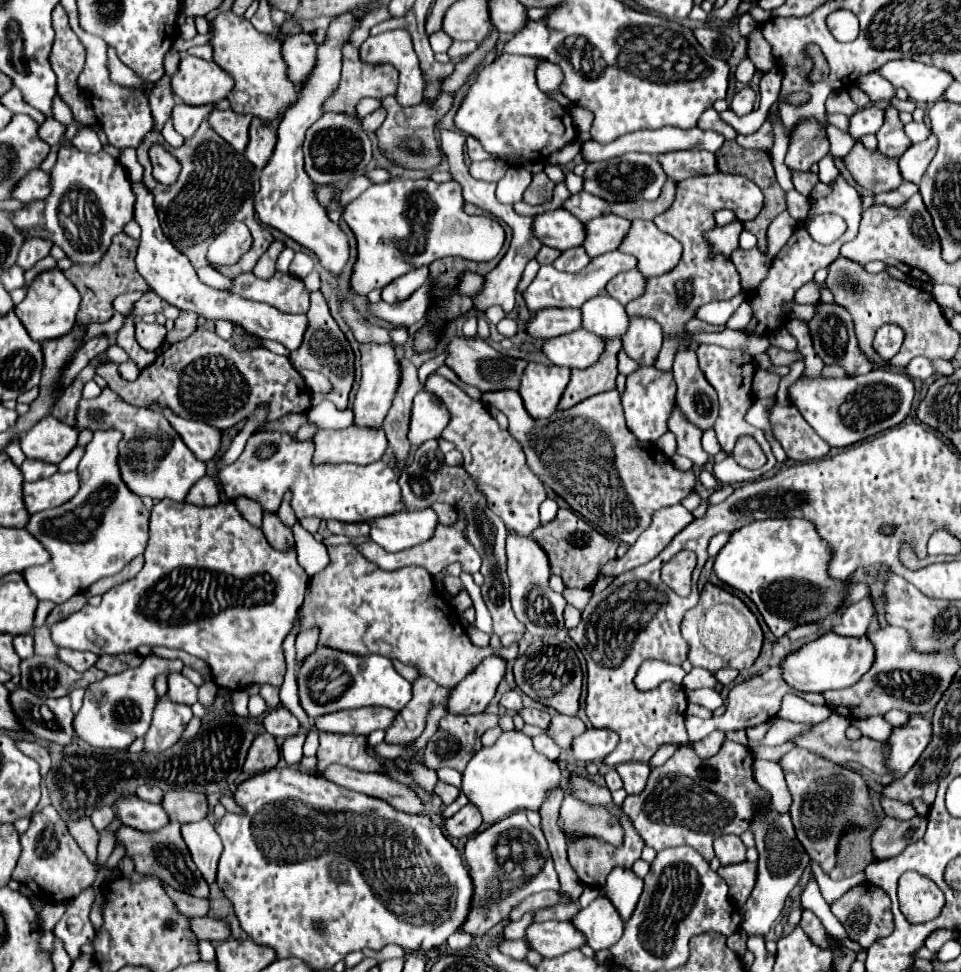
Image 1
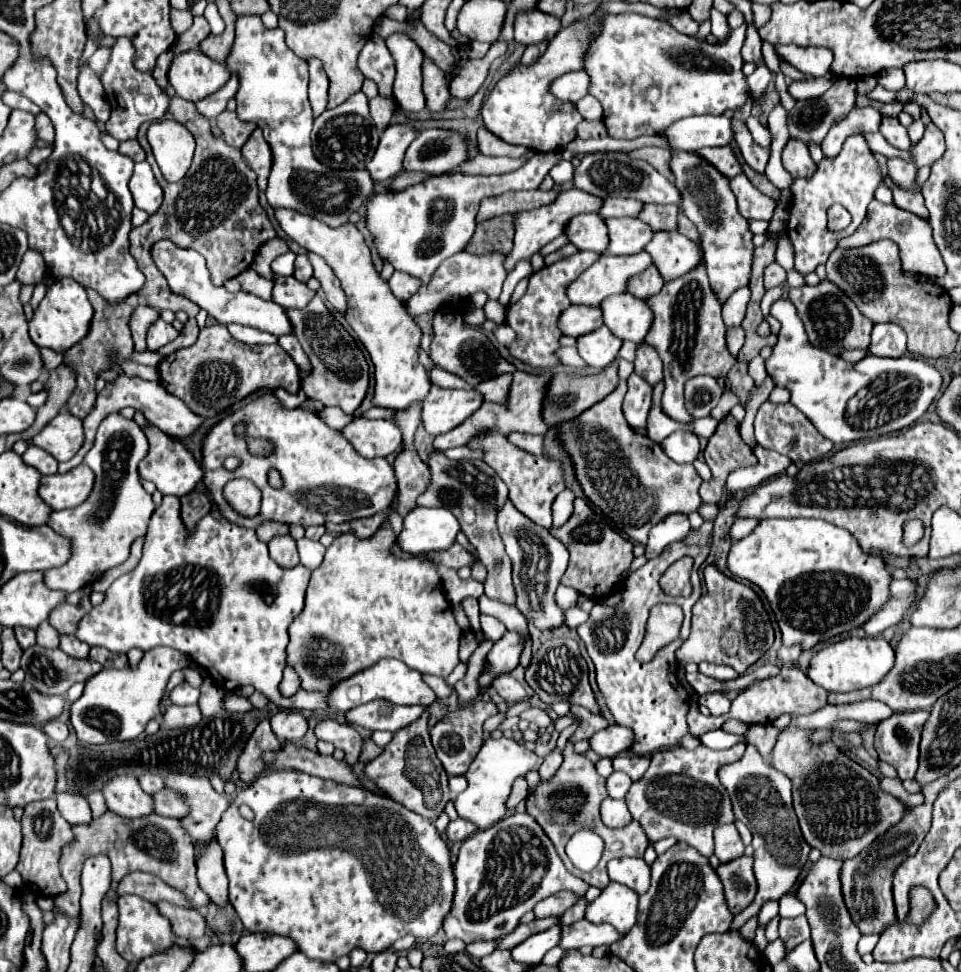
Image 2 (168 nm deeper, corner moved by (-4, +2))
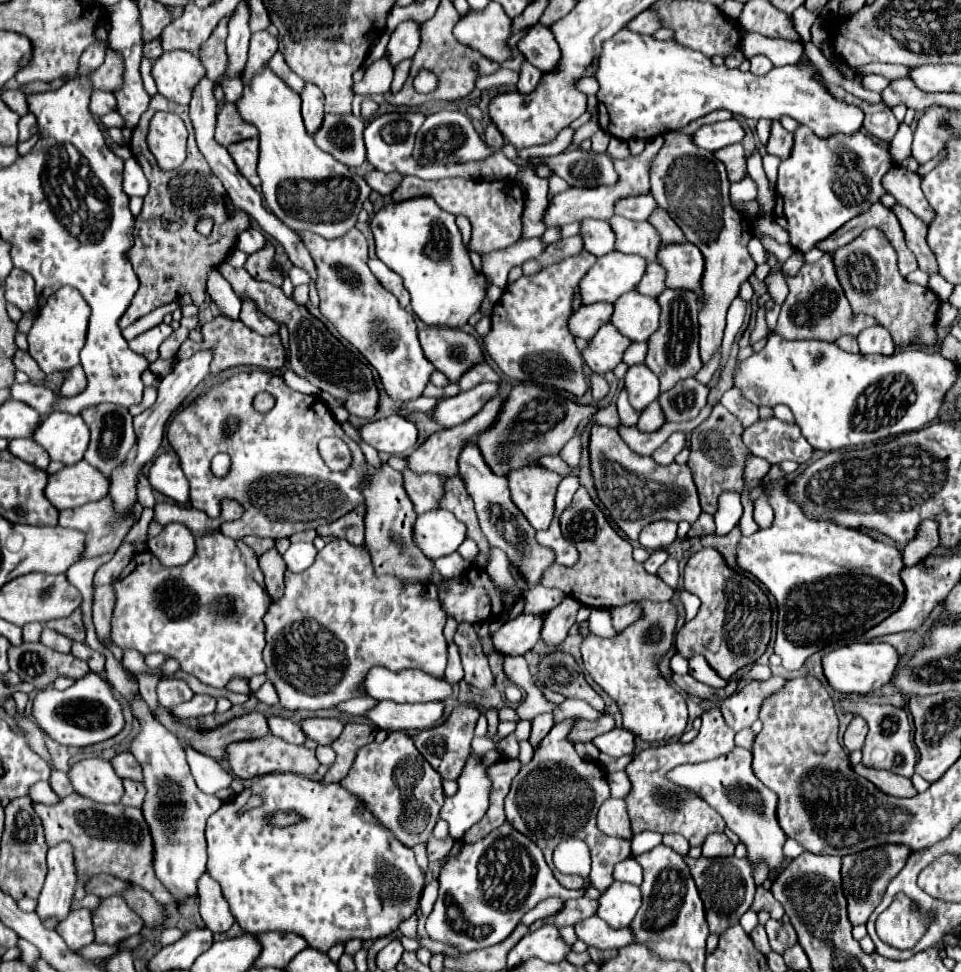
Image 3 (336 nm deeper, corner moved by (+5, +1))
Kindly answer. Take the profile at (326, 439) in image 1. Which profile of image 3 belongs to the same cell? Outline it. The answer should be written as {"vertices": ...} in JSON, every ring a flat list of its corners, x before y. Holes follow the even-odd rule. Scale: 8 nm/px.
{"vertices":[[391,415,371,421,359,429,365,443,389,455,403,455,415,447,417,425,405,417]]}

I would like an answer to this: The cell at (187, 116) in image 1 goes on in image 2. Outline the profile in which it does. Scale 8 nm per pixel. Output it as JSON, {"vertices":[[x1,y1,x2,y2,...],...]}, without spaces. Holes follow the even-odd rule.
{"vertices":[[232,74,224,88,220,88,216,94,210,94,208,98,196,102,196,112,200,112,200,116,204,116,208,120,214,120,226,108,228,100,234,98,236,90,238,90,238,78]]}

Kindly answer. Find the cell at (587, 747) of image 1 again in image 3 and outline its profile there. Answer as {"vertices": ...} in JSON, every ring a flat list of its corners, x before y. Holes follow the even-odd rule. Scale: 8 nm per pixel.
{"vertices":[[615,727,609,733,603,733,599,737,593,739,593,743,597,745,599,751,613,755,613,757,621,757,621,755,631,755,635,749,635,735,627,729,619,729]]}

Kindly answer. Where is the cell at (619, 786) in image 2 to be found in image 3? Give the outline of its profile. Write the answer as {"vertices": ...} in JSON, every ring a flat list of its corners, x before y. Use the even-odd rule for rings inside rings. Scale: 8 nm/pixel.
{"vertices":[[625,771,609,773,607,781,609,781,609,787,611,787,611,797,623,799,623,797,627,797,627,793,631,793,631,781,629,781]]}

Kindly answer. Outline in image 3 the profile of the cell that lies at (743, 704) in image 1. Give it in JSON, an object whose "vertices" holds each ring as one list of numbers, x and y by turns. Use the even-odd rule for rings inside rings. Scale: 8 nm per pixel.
{"vertices":[[771,677,767,681,749,681,745,683,737,693,733,693,731,697,727,697,721,703,721,713,727,721,727,725,733,731,741,731,751,727,757,717,759,717,759,709,763,699,773,693,775,689,781,689,785,685,783,677]]}

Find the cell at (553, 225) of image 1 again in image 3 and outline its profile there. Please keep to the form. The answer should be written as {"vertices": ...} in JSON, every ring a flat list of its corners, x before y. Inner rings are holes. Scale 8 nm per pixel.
{"vertices":[[585,219,581,223,581,237,583,237,585,249,597,257,615,251,615,233,611,231,607,221]]}

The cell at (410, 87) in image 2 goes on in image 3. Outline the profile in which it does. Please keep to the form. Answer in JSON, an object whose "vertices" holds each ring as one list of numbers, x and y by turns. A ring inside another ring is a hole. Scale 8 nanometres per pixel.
{"vertices":[[403,21,391,33,391,41,387,45,387,57,393,65,415,55,419,41,421,41,419,29,421,29,421,25,417,21]]}

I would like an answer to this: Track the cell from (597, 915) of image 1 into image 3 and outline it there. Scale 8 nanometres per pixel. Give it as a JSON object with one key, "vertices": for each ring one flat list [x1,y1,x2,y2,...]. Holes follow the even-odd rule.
{"vertices":[[615,881,599,899,597,915,611,927,627,927,641,907,641,889,631,883]]}

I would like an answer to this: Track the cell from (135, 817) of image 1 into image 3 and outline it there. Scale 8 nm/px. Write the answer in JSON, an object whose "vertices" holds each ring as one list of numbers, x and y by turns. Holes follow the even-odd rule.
{"vertices":[[81,759,69,767,69,779,77,793,97,803,119,803,123,783,105,759]]}

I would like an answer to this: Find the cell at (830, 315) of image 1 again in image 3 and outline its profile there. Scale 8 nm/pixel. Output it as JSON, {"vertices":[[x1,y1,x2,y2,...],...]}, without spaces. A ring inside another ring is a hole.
{"vertices":[[823,253,823,257,815,263,805,263,797,275,789,277,783,271,783,279,787,279,789,295,781,305,781,315,777,321,777,327,773,333,781,335,783,339,819,339,833,343,841,335,859,335,863,329,877,325,877,321,865,313,853,315,851,305,839,285,835,265,833,265,833,253],[811,303,821,303,813,307]]}

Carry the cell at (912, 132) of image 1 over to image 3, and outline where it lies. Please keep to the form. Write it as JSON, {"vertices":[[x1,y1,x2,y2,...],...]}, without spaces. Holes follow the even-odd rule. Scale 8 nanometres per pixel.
{"vertices":[[901,123,895,139,891,141,891,155,897,163,901,163,903,159,911,157,911,141,913,141,913,133,909,129,909,125]]}

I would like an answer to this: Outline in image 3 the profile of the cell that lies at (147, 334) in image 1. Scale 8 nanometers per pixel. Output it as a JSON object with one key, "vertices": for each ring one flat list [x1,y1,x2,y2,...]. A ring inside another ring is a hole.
{"vertices":[[161,323,161,325,157,325,157,327,145,331,143,335,131,339,131,341,129,341,129,347,131,347,135,353,147,357,147,361,155,361,155,359,159,359,159,345,161,345,171,333,173,333,173,329,171,329,169,325,165,325,165,323]]}

